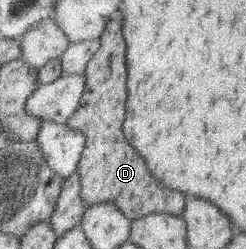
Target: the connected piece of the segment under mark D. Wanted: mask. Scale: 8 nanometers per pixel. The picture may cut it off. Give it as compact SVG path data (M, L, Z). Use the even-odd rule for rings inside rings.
M113 16L100 41L101 48L88 62L85 74L88 76L86 93L80 107L68 120L68 125L86 134L86 149L78 171L82 176L82 196L87 208L95 203L113 202L127 218L137 220L149 214L171 214L183 216L186 203L183 192L161 186L161 179L150 174L145 158L135 152L123 132L127 118L129 98L127 42L124 36L123 16ZM95 82L95 84L93 84ZM95 86L95 90L93 90ZM93 96L97 100L93 102Z

